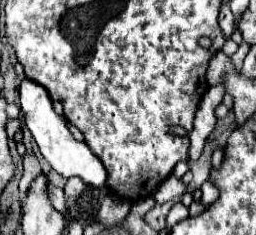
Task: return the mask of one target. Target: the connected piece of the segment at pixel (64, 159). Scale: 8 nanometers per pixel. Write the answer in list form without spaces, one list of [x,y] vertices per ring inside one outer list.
[[[23,79],[21,87],[19,87],[19,95],[21,95],[21,109],[25,113],[25,123],[29,127],[29,131],[33,133],[41,155],[47,159],[47,163],[65,179],[69,177],[79,177],[83,179],[83,183],[93,185],[97,189],[101,189],[105,185],[105,167],[99,161],[99,157],[87,147],[87,143],[79,143],[67,129],[67,121],[57,115],[53,111],[51,99],[47,95],[47,91],[41,85],[35,85],[35,81]]]

